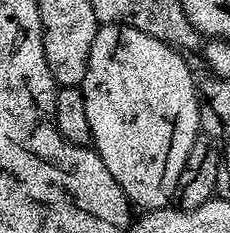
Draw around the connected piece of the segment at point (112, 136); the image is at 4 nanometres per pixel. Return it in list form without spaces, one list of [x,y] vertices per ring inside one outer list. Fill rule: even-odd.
[[[123,24],[101,25],[92,42],[92,50],[88,58],[88,74],[80,85],[88,106],[88,126],[90,127],[92,147],[104,162],[104,166],[108,166],[108,174],[112,174],[112,178],[116,178],[120,190],[124,190],[131,205],[138,207],[139,204],[139,209],[142,210],[164,208],[173,201],[176,178],[180,178],[180,170],[184,170],[184,162],[188,162],[188,150],[192,150],[194,141],[200,135],[198,111],[196,110],[196,76],[190,73],[186,60],[187,57],[183,53],[177,52],[175,48],[170,48],[164,42],[156,42],[156,38],[148,38],[148,34],[140,34],[140,30],[132,30]]]

